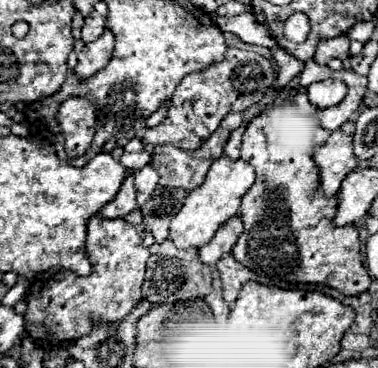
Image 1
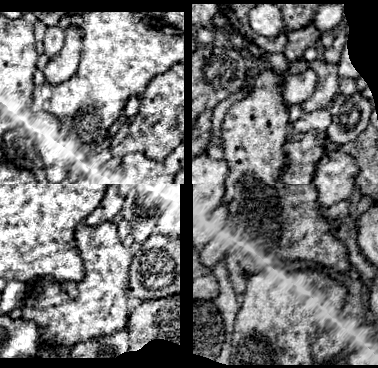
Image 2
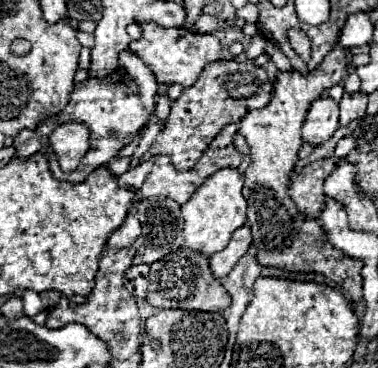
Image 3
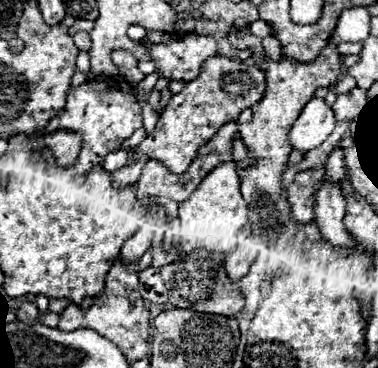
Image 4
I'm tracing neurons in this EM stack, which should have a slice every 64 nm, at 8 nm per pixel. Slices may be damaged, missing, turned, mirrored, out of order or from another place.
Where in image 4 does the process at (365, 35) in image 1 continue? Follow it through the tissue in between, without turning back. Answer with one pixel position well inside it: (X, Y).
(355, 24)

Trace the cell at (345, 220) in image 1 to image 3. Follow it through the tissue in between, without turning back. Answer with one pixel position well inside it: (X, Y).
(341, 186)

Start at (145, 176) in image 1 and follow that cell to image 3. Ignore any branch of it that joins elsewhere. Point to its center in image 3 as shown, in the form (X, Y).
(137, 177)

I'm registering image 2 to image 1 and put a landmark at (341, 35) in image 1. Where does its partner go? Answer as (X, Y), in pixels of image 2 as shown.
(310, 24)

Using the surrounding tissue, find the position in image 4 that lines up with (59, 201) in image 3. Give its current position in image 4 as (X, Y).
(72, 204)

